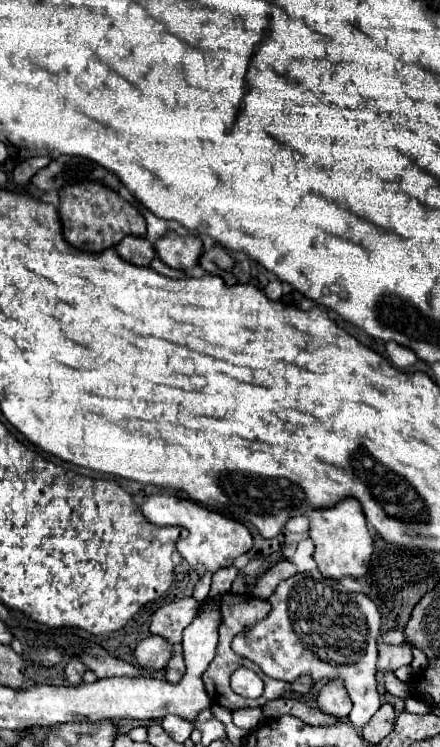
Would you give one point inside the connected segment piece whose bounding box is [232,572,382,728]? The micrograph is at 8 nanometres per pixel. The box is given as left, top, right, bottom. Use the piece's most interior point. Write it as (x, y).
(289, 643)

